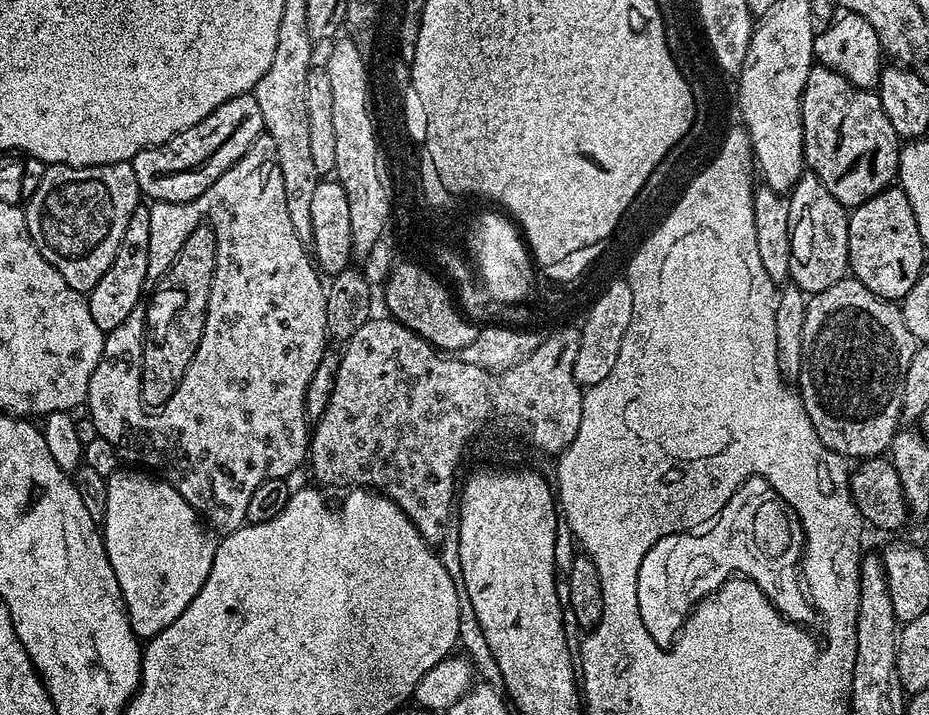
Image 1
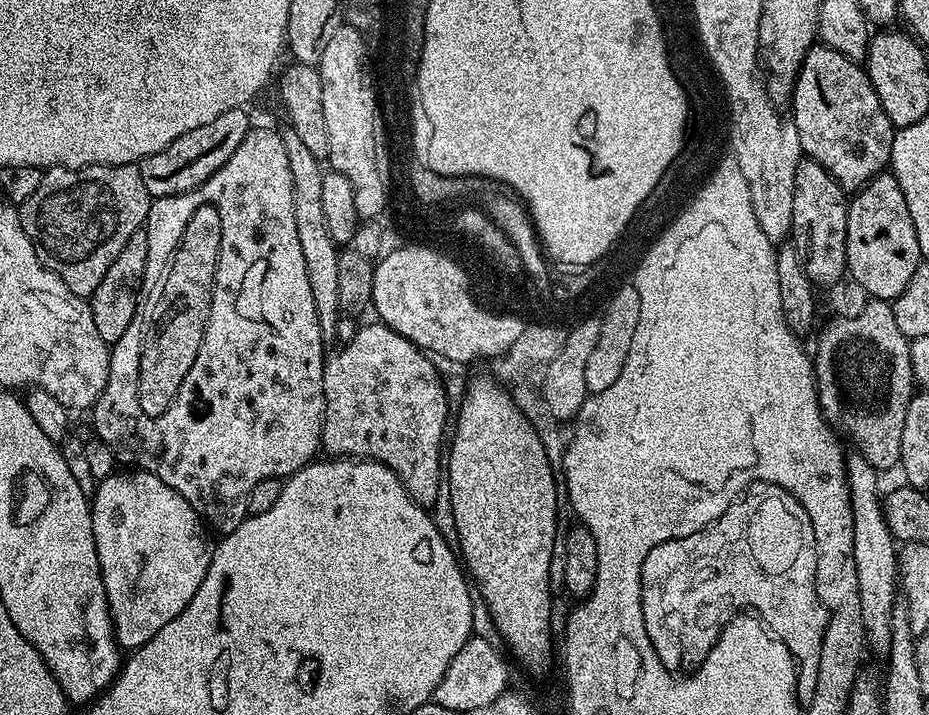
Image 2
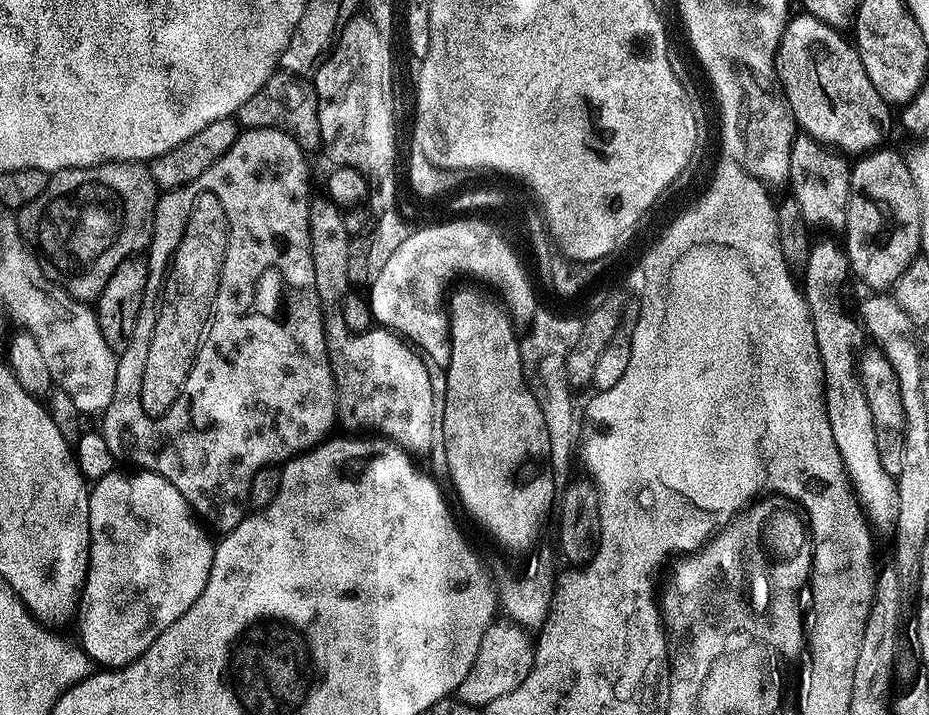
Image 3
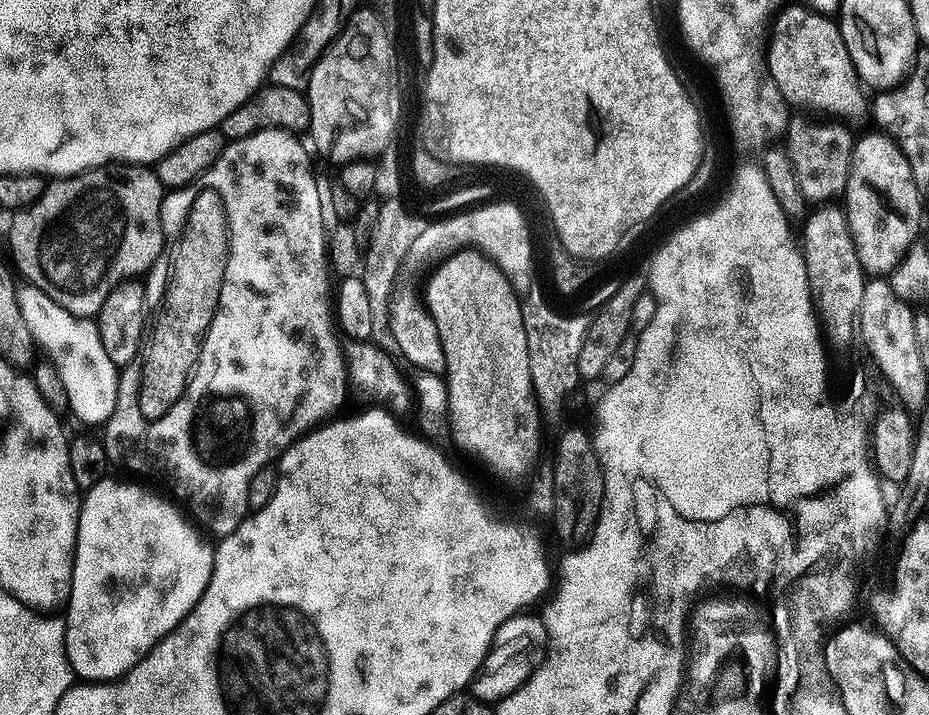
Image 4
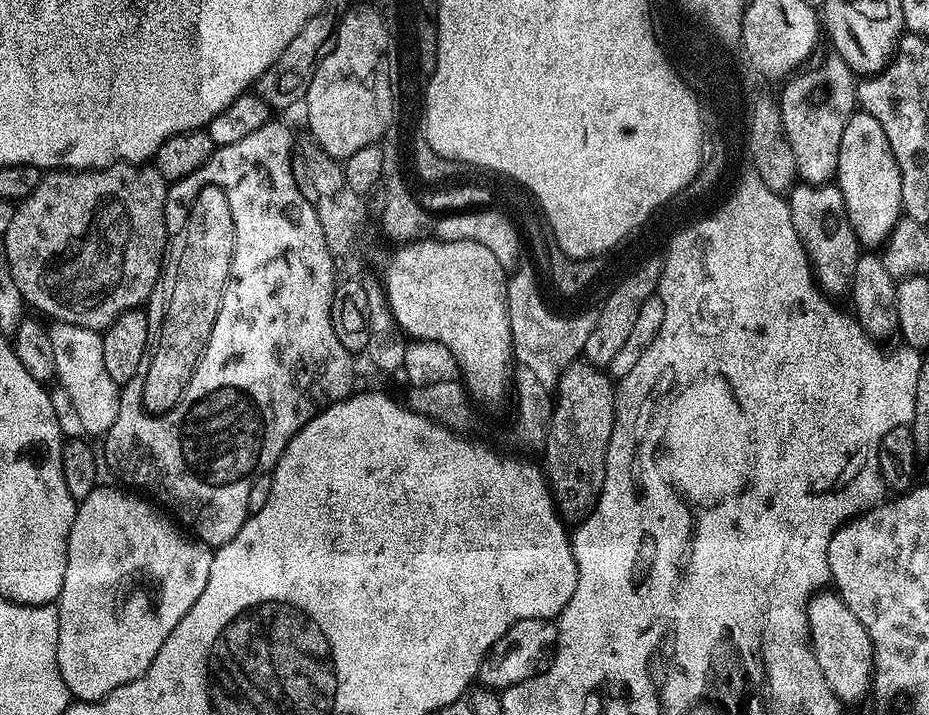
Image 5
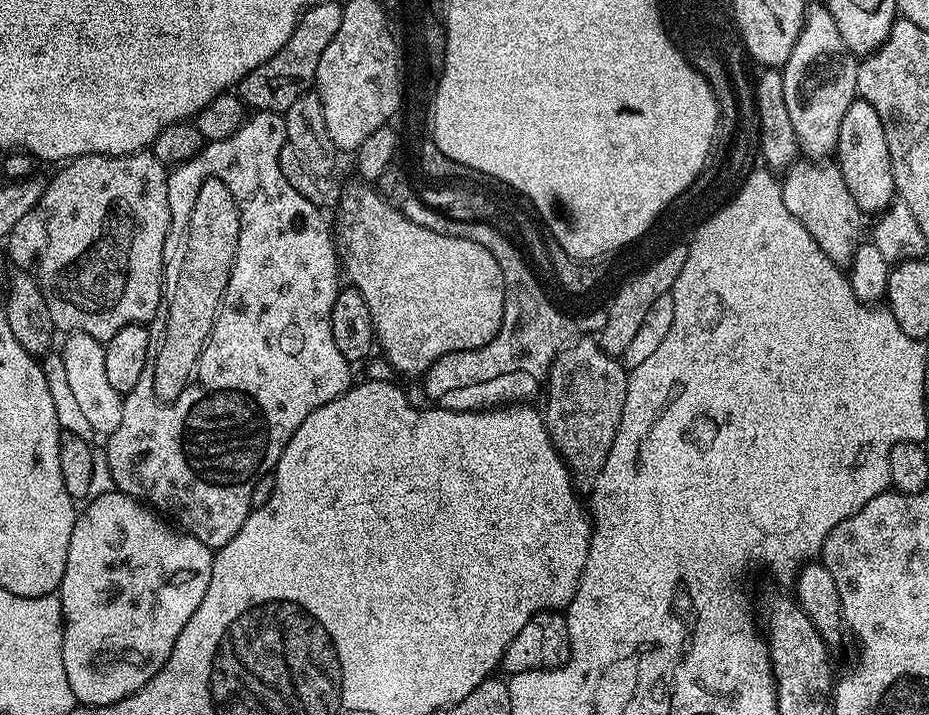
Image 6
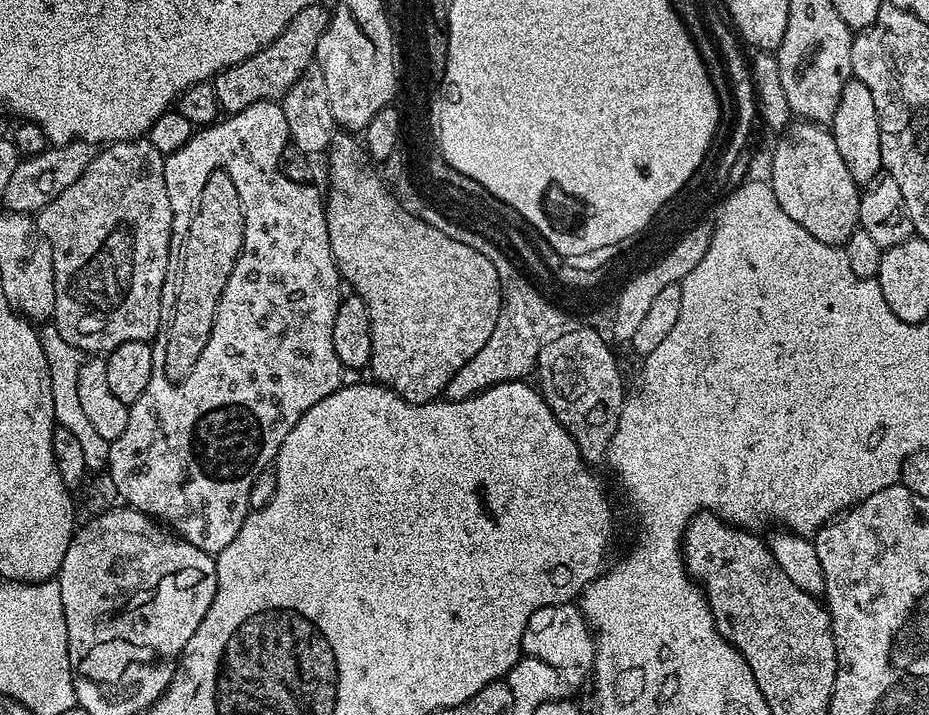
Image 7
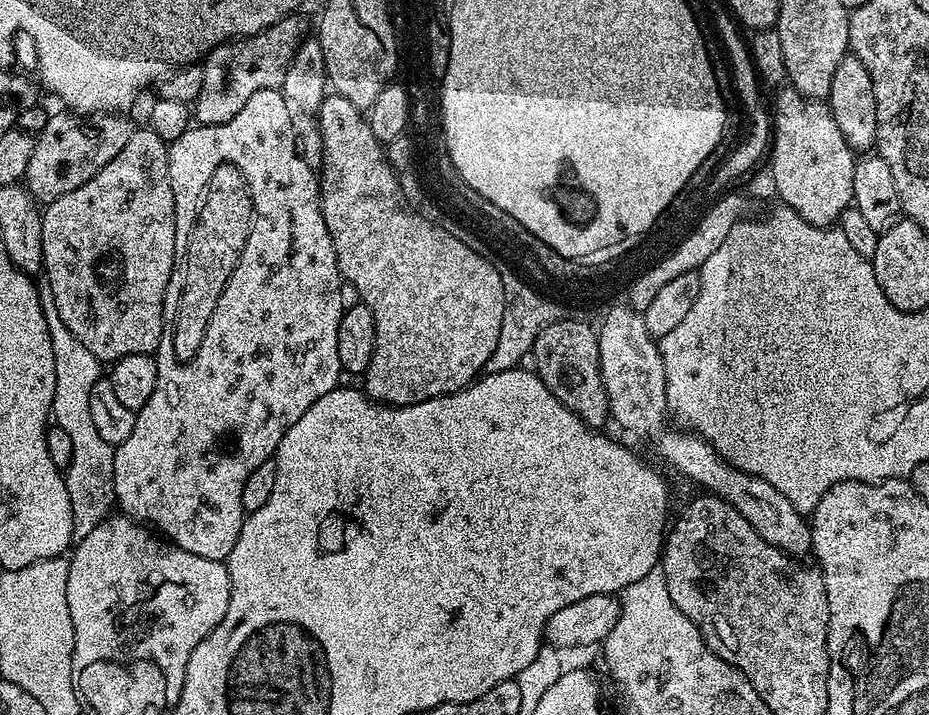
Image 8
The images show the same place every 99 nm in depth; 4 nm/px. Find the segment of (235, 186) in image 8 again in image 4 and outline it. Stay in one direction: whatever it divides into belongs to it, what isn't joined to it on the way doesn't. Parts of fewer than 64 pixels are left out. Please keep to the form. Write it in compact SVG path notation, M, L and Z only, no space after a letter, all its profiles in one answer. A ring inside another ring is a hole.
M201 187L197 191L188 211L186 226L180 229L175 244L168 293L164 296L156 325L153 328L151 325L139 361L138 410L142 410L145 421L162 418L184 397L188 380L200 357L204 336L216 313L228 261L228 219L222 198L215 190Z

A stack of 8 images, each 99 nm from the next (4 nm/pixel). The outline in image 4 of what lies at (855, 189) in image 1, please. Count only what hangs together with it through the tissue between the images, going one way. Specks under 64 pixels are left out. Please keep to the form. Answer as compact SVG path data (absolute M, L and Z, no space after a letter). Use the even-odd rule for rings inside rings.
M803 6L786 8L775 17L766 44L768 72L784 99L793 109L808 114L825 112L828 115L825 117L840 122L867 117L870 100L867 95L864 97L861 76L854 70L854 62L850 62L846 42L842 42L839 23Z

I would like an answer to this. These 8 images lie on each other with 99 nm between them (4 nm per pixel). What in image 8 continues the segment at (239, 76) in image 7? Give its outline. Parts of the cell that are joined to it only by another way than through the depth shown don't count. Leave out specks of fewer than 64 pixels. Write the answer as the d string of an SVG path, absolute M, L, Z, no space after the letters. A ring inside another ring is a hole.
M293 14L270 25L257 36L221 44L209 52L202 64L202 90L194 105L195 123L201 126L230 122L230 118L234 118L234 114L238 114L238 110L250 102L250 94L263 88L279 89L295 57L298 42L309 35L307 32L307 22L300 14Z

